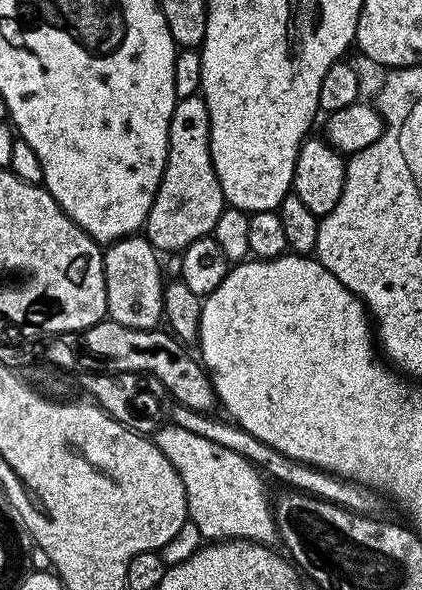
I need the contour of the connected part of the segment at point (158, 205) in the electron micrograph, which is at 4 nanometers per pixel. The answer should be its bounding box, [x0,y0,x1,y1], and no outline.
[145,96,225,251]

